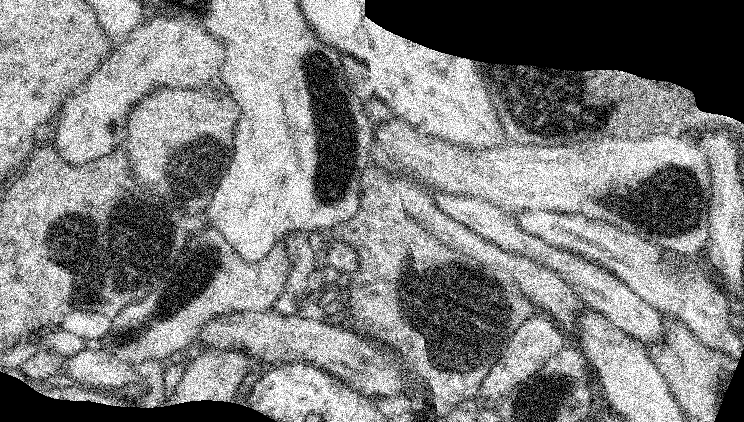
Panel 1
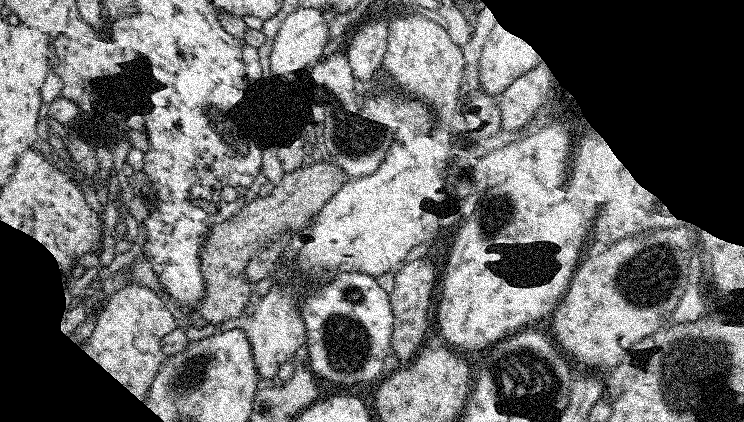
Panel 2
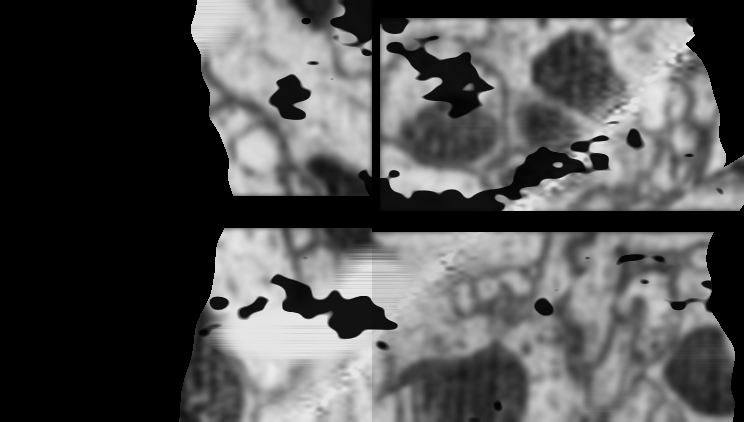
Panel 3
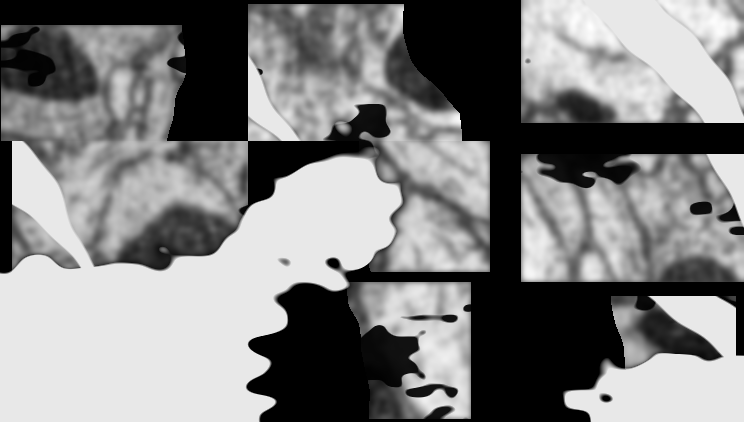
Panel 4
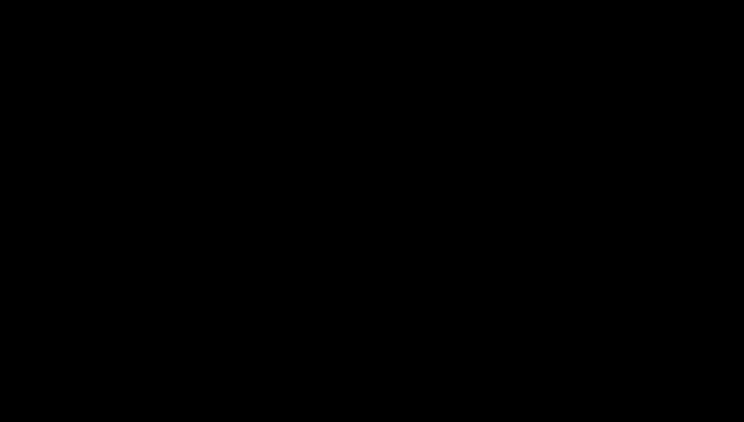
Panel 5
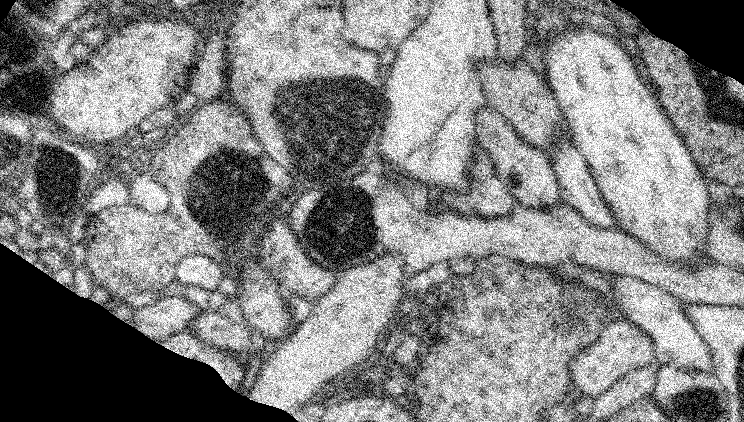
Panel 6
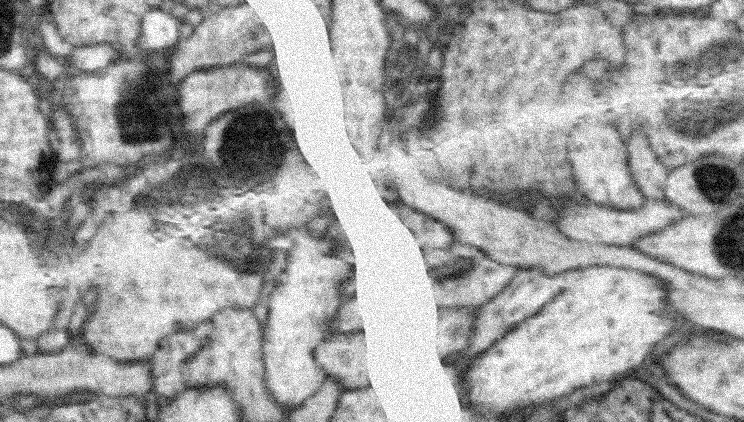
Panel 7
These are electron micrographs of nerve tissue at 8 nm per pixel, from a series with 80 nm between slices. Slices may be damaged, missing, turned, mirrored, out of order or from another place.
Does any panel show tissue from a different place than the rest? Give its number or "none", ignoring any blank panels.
2

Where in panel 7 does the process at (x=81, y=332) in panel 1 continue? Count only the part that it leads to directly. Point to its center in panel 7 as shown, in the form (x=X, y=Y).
(x=158, y=31)

